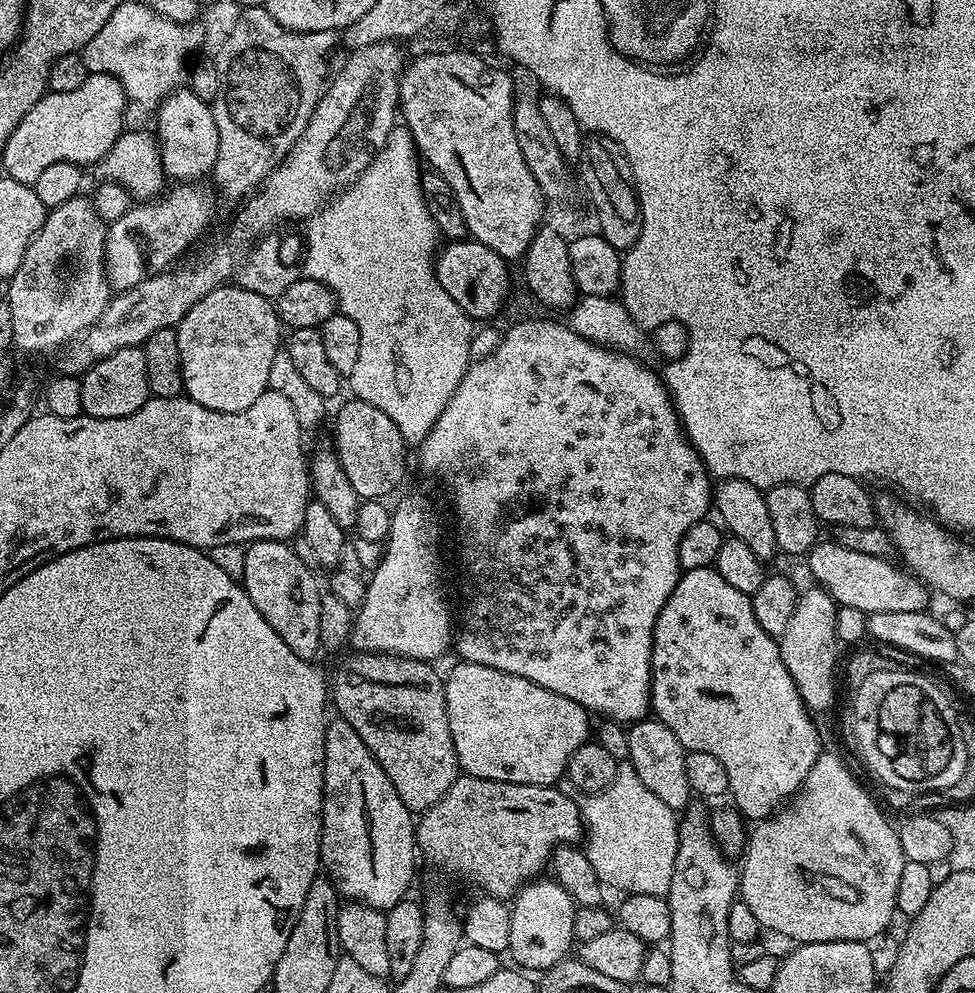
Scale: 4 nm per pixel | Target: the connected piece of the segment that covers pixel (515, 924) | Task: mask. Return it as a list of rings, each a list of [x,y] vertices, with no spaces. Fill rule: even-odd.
[[[536,878],[524,885],[519,892],[516,893],[511,901],[511,918],[510,918],[510,940],[507,949],[507,955],[512,955],[511,963],[517,969],[529,970],[533,968],[536,974],[543,973],[545,970],[559,964],[561,960],[569,955],[568,952],[574,948],[576,935],[574,934],[574,914],[577,910],[577,904],[570,898],[570,894],[566,894],[566,890],[555,879]]]

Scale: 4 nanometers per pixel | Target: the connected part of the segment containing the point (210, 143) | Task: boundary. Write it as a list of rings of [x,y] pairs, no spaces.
[[[181,86],[165,97],[155,109],[154,135],[160,145],[165,177],[172,182],[200,182],[218,162],[218,122],[214,122],[212,104],[198,98],[191,87]]]

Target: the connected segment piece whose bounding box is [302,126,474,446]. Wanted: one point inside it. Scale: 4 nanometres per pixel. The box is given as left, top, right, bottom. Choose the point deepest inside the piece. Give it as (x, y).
(373, 245)

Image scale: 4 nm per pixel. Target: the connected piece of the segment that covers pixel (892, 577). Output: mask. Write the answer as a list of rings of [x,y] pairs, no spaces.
[[[828,538],[821,539],[808,551],[807,560],[808,572],[816,579],[813,581],[826,589],[839,606],[854,606],[869,614],[886,610],[922,612],[929,607],[929,589],[903,567],[895,568],[891,559],[858,554],[858,550],[839,547],[835,539]]]

